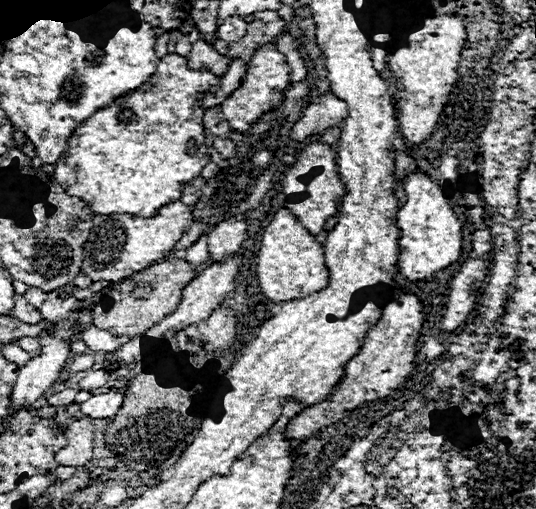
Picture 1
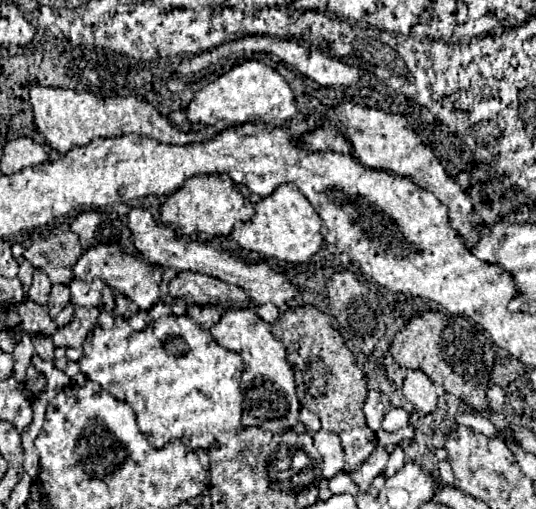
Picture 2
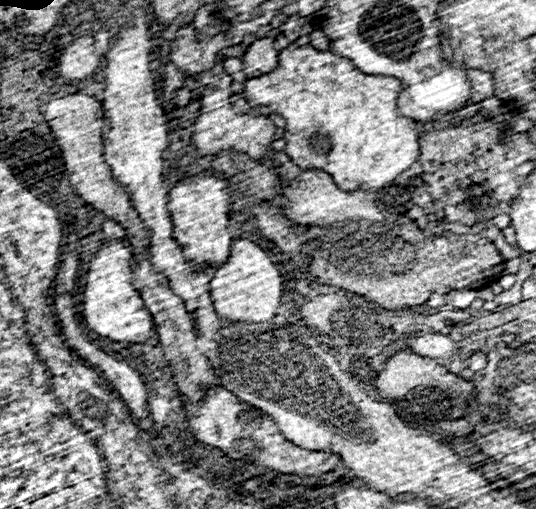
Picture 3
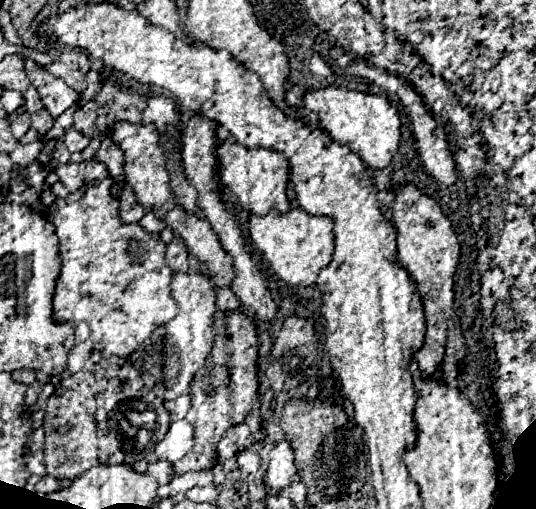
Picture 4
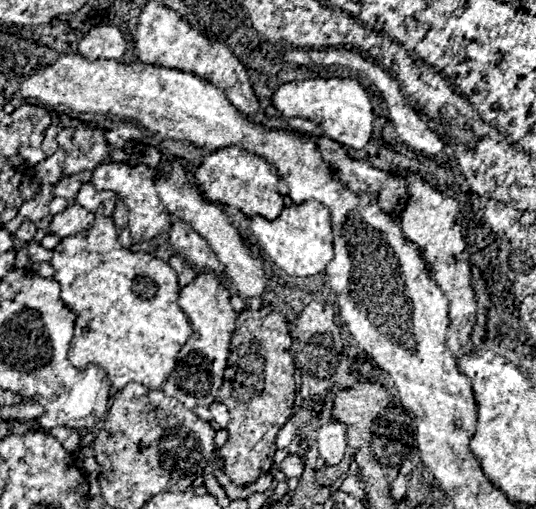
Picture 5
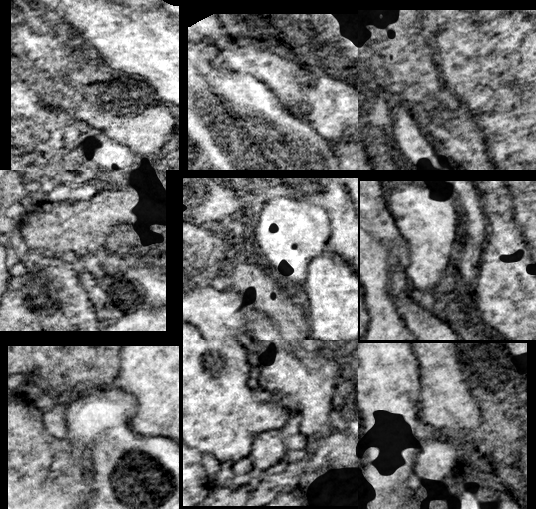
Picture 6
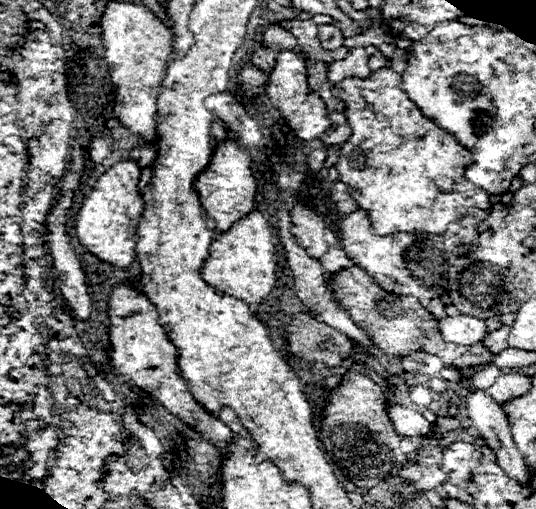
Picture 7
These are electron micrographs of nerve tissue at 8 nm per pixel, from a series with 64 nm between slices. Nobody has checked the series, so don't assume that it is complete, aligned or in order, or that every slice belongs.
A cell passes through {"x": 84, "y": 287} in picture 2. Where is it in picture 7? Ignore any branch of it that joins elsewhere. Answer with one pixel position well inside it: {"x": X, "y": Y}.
{"x": 319, "y": 82}

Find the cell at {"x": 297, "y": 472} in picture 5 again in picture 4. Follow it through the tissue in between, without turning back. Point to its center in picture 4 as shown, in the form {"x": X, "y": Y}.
{"x": 249, "y": 462}

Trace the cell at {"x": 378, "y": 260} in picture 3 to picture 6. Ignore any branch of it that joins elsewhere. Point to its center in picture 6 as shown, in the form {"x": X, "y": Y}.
{"x": 126, "y": 229}

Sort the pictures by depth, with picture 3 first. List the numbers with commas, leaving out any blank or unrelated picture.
3, 6, 5, 2, 4, 7, 1

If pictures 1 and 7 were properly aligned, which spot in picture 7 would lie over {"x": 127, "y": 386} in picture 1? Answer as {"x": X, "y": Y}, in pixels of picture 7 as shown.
{"x": 390, "y": 403}

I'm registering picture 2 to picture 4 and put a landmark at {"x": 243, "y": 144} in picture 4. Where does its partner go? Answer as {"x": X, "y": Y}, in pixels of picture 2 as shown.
{"x": 173, "y": 193}

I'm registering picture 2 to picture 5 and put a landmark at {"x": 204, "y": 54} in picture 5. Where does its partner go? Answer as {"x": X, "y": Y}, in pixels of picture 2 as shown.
{"x": 112, "y": 113}

